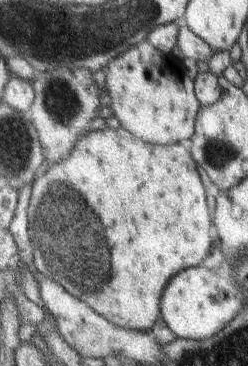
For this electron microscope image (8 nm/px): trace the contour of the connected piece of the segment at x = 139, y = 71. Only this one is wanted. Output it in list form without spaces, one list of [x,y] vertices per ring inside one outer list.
[[[145,41],[121,53],[105,69],[105,81],[101,86],[111,99],[109,109],[121,127],[140,140],[158,145],[170,145],[195,136],[195,124],[201,103],[195,92],[195,80],[188,76],[186,64],[182,61],[172,55],[165,55],[152,43]]]

